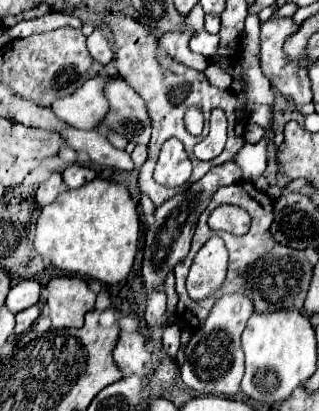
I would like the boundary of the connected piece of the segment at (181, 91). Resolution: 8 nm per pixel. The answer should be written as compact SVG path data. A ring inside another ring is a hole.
M109 16L109 26L111 26L111 32L115 36L115 66L117 66L117 72L123 76L123 80L135 88L135 92L147 102L147 108L149 108L149 116L153 120L153 134L151 134L151 140L149 140L149 158L147 162L141 166L139 170L139 190L143 194L147 194L155 206L161 206L163 202L167 202L169 198L175 196L175 188L163 188L159 186L151 176L153 176L153 168L155 168L155 162L157 162L157 156L159 156L159 150L161 150L161 144L167 140L167 138L179 138L189 154L189 160L193 162L193 176L191 176L191 182L197 182L199 178L203 178L207 174L207 170L211 166L217 166L217 164L223 164L227 160L231 160L245 144L243 140L243 134L245 134L245 126L247 126L247 114L245 114L245 108L237 102L237 96L229 90L217 90L217 86L211 86L207 82L207 78L203 76L203 72L197 72L197 70L191 70L187 66L181 66L177 62L173 62L173 58L165 58L165 54L161 54L161 50L157 50L157 38L147 32L137 20L129 18L129 16ZM203 98L211 98L211 104L215 104L217 108L223 108L223 112L227 114L227 120L229 120L229 138L227 138L227 146L223 148L223 152L209 160L209 162L199 162L193 152L191 152L191 146L193 146L193 140L187 140L189 132L185 130L185 112L191 104L203 104Z

